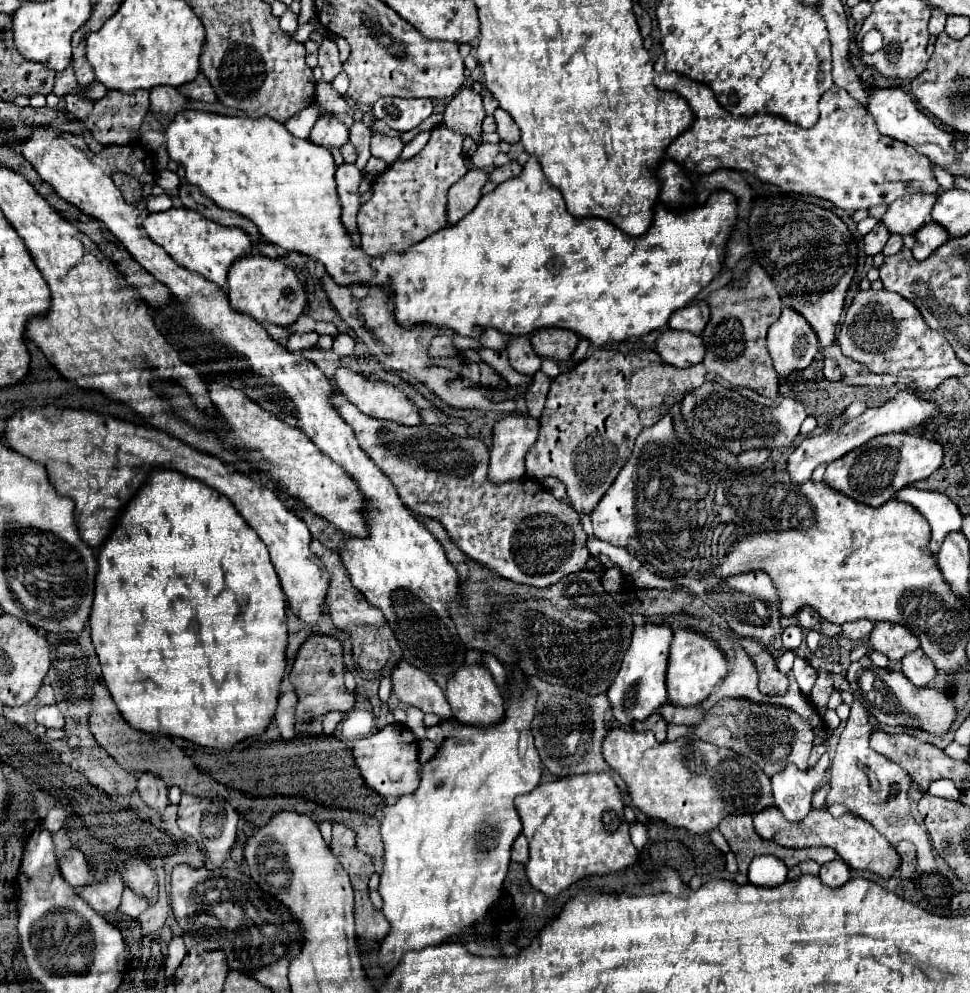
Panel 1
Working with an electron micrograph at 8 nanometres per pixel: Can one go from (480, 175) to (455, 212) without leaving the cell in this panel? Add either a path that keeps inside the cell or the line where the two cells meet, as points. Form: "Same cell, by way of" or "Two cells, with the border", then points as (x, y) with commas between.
Same cell, by way of (465, 195)

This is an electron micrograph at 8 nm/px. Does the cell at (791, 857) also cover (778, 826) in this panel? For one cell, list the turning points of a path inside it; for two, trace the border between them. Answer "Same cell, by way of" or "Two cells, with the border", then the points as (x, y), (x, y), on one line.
Two cells, with the border (753, 816), (756, 833), (761, 835), (762, 839), (774, 841), (774, 843), (782, 847), (799, 850), (808, 847), (829, 847), (834, 849), (839, 858)

